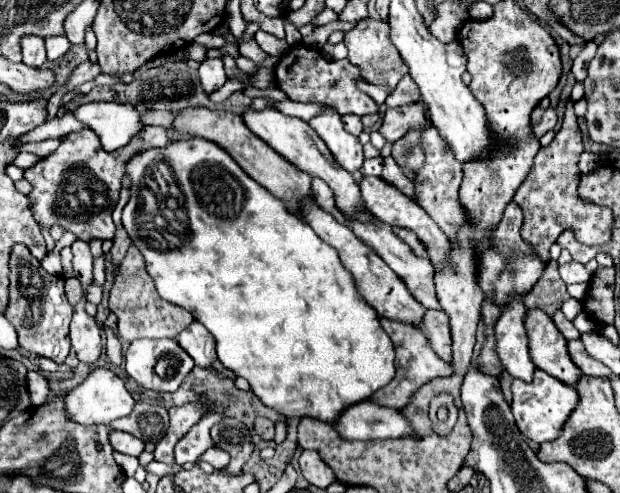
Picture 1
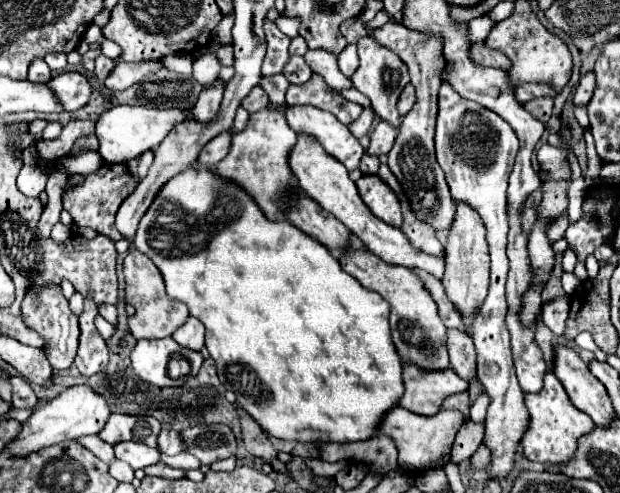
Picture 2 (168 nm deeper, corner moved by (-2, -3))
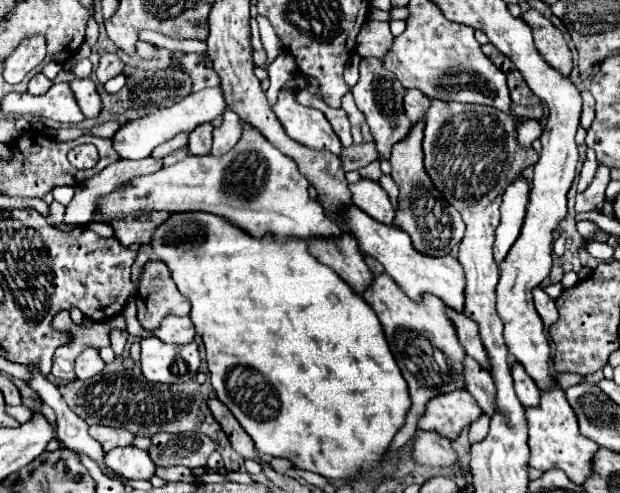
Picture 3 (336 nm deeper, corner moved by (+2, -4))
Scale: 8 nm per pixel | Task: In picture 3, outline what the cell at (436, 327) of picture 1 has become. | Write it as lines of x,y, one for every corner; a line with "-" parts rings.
466,356
466,390
474,396
484,414
488,414
490,418
496,414
494,378
470,356

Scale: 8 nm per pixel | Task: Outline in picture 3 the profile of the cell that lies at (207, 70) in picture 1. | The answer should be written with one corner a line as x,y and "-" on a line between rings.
202,124
190,132
190,142
188,142
190,154
206,156
210,154
210,148
212,148
212,126
210,124

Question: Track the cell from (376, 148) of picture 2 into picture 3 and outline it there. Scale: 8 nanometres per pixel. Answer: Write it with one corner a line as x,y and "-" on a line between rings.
374,142
370,144
352,144
350,148
342,148
342,168
344,172
360,170
362,166
378,160
378,152
374,152

